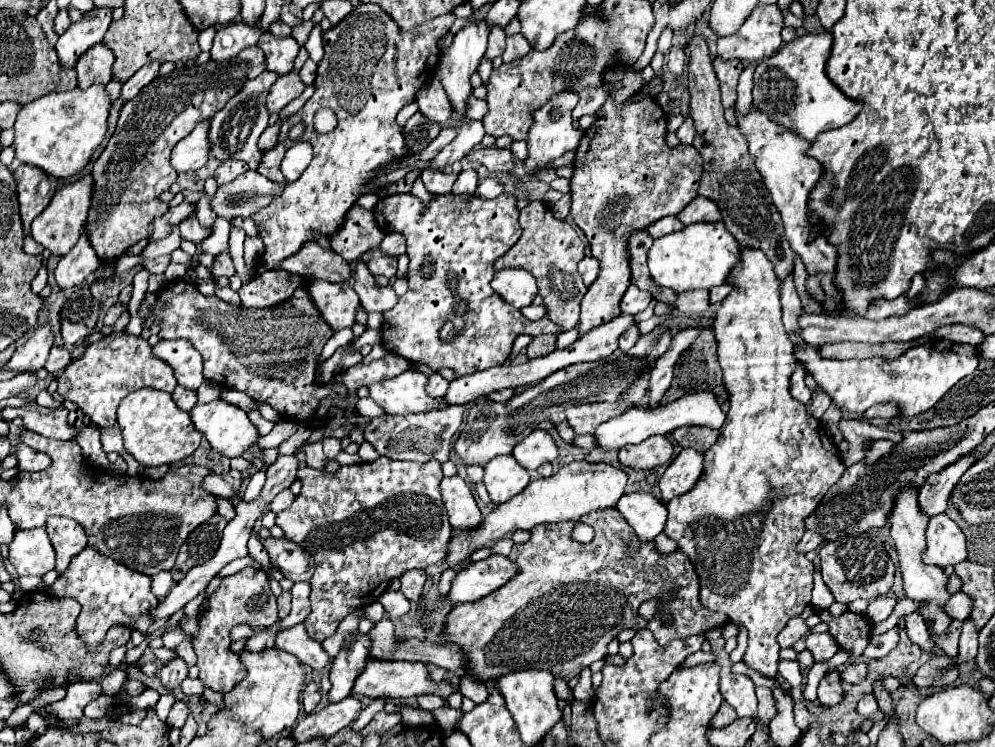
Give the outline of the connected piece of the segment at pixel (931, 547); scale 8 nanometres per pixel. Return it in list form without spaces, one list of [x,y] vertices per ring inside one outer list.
[[[936,515],[930,517],[926,529],[926,549],[922,551],[926,565],[958,565],[966,559],[966,537],[962,529],[948,517]]]

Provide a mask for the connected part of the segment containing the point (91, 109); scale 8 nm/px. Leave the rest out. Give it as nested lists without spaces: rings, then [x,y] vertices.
[[[94,83],[88,89],[76,87],[72,91],[48,93],[40,99],[34,99],[32,103],[26,103],[22,107],[22,111],[18,113],[16,125],[14,125],[16,157],[22,163],[28,163],[28,165],[34,165],[34,167],[42,169],[46,175],[50,175],[54,179],[74,177],[90,163],[90,157],[94,155],[98,145],[104,141],[106,131],[108,131],[108,123],[106,123],[108,113],[110,113],[110,97],[106,93],[106,85],[102,85],[102,83]]]

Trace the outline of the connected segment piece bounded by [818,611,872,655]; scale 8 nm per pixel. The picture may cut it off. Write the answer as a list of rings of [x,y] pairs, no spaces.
[[[828,611],[818,613],[822,617],[822,621],[826,621],[830,625],[830,635],[838,641],[838,645],[846,651],[850,651],[852,655],[862,655],[864,647],[868,645],[868,637],[870,637],[870,619],[860,615],[860,613],[842,613],[840,617],[830,617]]]

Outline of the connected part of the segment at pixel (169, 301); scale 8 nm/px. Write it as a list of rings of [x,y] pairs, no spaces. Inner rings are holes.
[[[182,279],[166,285],[158,293],[156,313],[150,313],[148,309],[146,313],[154,323],[160,323],[162,339],[186,339],[194,345],[204,359],[204,377],[208,381],[244,391],[254,401],[268,403],[280,415],[300,421],[310,429],[324,427],[332,409],[354,409],[358,403],[356,391],[362,385],[368,387],[378,381],[388,381],[410,369],[410,363],[404,357],[388,353],[378,361],[356,365],[334,375],[326,385],[318,385],[314,381],[314,367],[318,369],[322,347],[334,335],[334,331],[330,325],[326,325],[326,321],[322,321],[318,309],[314,309],[314,301],[310,301],[306,285],[298,287],[286,305],[242,311],[242,307],[224,303],[216,295],[204,297],[192,283]],[[336,383],[342,383],[348,389],[346,401],[334,391]],[[312,415],[316,415],[316,419],[310,419]]]

